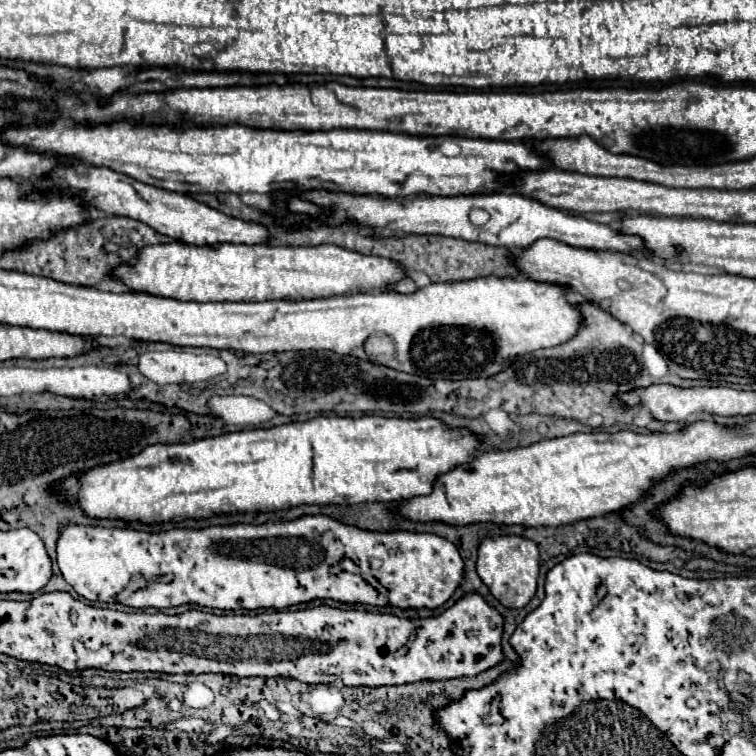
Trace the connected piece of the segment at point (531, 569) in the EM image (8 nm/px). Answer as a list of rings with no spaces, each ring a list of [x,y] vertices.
[[[517,535],[485,539],[479,545],[477,573],[479,573],[481,581],[489,587],[491,595],[503,607],[521,609],[533,599],[535,589],[537,589],[537,575],[539,575],[539,551],[537,551],[537,545],[533,541],[517,537]]]

